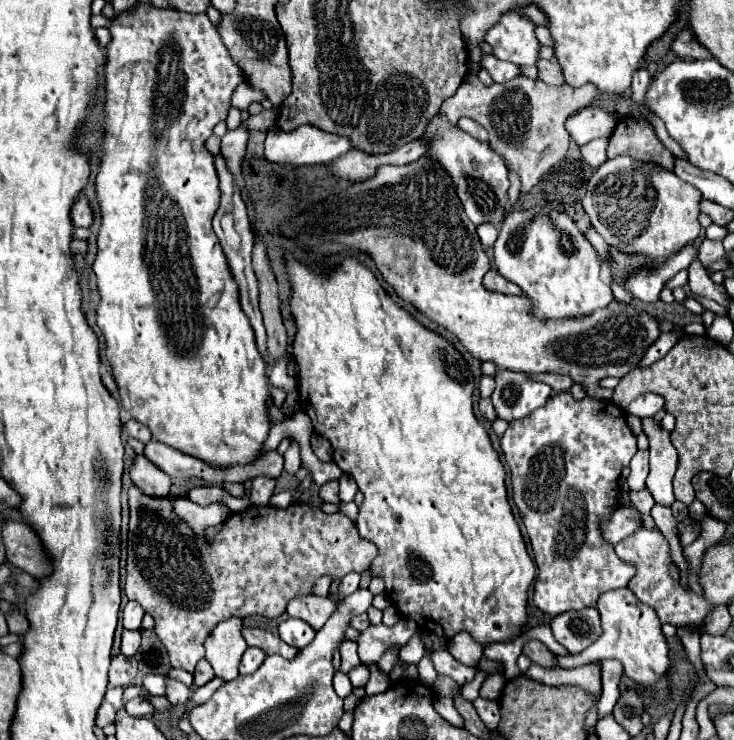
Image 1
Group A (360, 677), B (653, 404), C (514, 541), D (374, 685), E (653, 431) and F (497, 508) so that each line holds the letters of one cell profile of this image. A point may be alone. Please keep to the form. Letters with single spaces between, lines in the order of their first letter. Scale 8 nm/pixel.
A
B
C F
D
E

